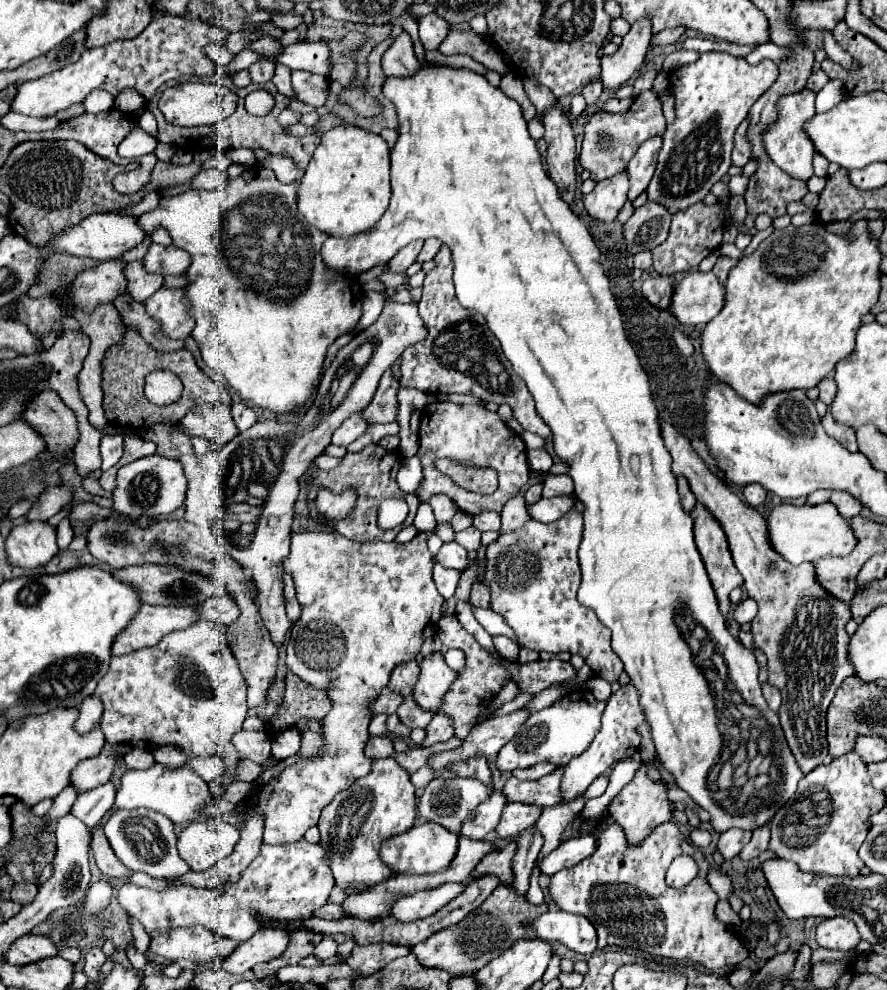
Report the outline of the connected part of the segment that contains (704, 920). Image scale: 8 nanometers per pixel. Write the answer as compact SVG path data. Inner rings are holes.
M674 822L656 826L652 830L652 834L646 836L638 844L630 844L626 840L624 830L618 824L608 826L608 830L604 830L604 832L596 832L596 840L598 840L598 848L588 860L582 860L580 864L576 864L572 868L564 868L552 876L550 894L562 910L586 916L594 924L594 928L598 932L598 948L604 948L610 944L624 946L624 948L636 948L636 950L648 952L652 956L664 956L670 960L700 964L700 966L708 968L710 972L718 972L722 968L736 966L744 958L750 956L750 950L746 948L742 936L716 918L718 896L706 880L706 872L708 872L706 856L692 842L686 840L686 836L678 830L678 826ZM682 854L688 854L696 860L698 876L682 888L672 888L664 880L666 870L672 864L672 860Z

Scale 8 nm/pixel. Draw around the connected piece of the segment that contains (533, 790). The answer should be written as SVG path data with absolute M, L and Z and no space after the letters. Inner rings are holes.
M556 768L548 776L532 782L522 782L512 776L504 786L508 802L528 802L528 804L540 804L540 806L560 804L562 774L564 774L564 768Z

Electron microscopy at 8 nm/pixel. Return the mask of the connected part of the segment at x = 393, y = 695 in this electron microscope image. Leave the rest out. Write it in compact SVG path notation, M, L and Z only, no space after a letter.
M384 688L370 706L372 716L376 716L376 714L394 714L396 708L400 706L400 702L402 702L402 696L398 692L392 692L390 688Z

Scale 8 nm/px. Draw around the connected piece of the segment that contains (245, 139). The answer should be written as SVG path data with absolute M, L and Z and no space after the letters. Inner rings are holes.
M256 84L256 86L248 86L248 88L238 89L236 94L238 95L238 106L234 114L225 120L225 125L223 125L223 150L230 148L252 148L252 150L264 148L264 150L268 150L270 154L288 154L290 158L294 158L294 164L296 164L298 168L306 170L306 166L308 166L308 162L310 162L310 158L312 158L312 152L314 152L316 146L320 144L320 138L318 138L318 136L294 138L294 136L286 136L286 134L282 132L282 126L276 122L276 116L280 114L280 110L286 108L288 98L282 96L282 94L276 90L274 84ZM260 88L272 92L276 104L274 104L274 108L272 108L266 116L252 116L252 114L248 114L246 111L244 100L246 94L250 94L252 90L260 90Z

